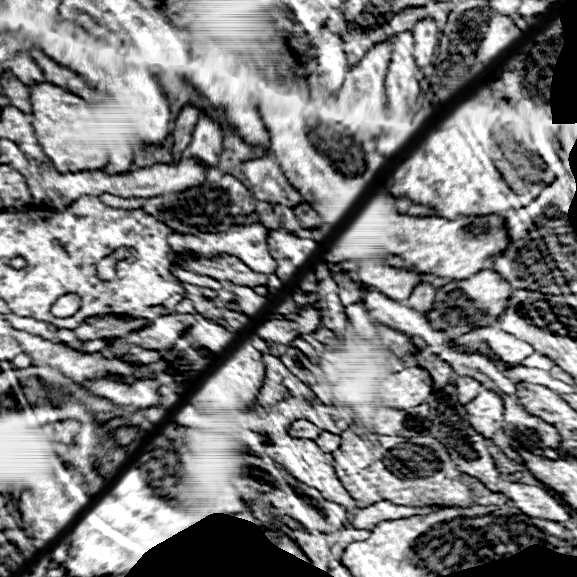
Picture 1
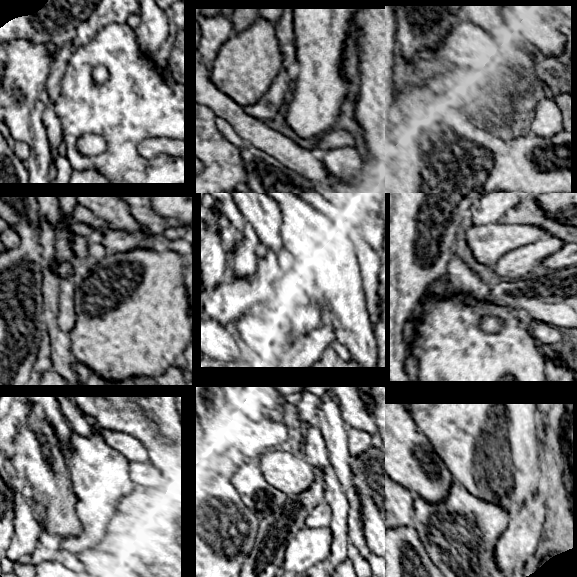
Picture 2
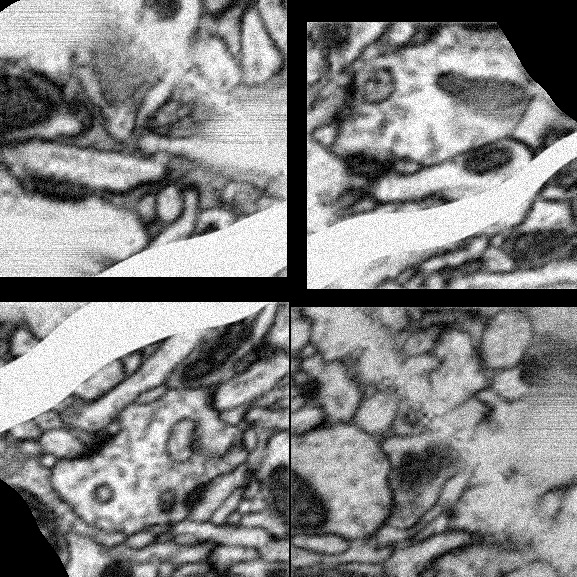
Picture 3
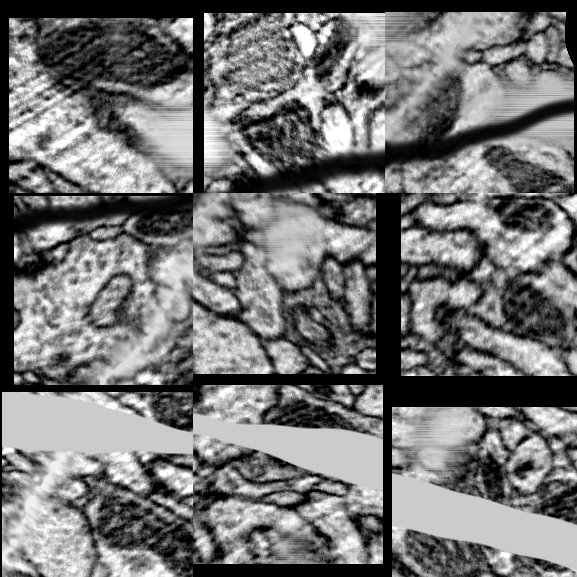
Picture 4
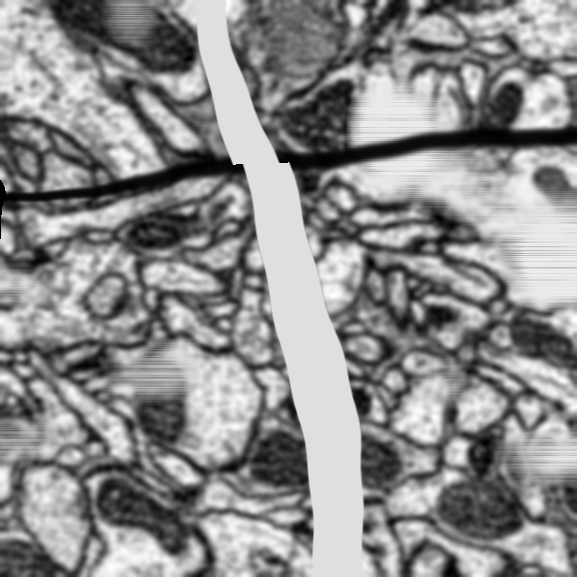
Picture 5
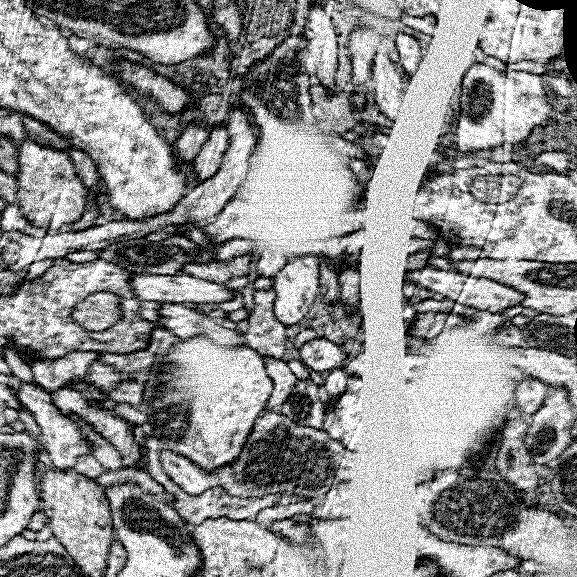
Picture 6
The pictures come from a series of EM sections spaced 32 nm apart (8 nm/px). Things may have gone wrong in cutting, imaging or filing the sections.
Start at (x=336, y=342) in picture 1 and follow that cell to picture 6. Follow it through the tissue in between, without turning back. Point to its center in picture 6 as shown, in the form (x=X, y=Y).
(x=410, y=369)

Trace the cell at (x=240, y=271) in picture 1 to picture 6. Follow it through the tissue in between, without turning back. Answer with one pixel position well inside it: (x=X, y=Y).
(x=167, y=289)

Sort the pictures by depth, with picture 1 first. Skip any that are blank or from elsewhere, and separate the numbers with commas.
1, 2, 3, 4, 5, 6

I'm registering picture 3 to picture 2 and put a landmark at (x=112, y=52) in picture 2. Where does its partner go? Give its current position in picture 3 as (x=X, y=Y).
(x=82, y=483)

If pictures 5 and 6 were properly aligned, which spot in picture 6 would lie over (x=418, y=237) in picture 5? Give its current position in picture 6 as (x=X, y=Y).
(x=420, y=253)

